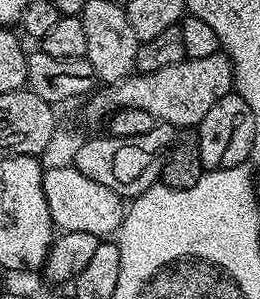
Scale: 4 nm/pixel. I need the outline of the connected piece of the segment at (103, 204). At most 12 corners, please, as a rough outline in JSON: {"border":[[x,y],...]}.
{"border":[[74,165],[44,169],[60,231],[103,240],[123,223],[124,199]]}

